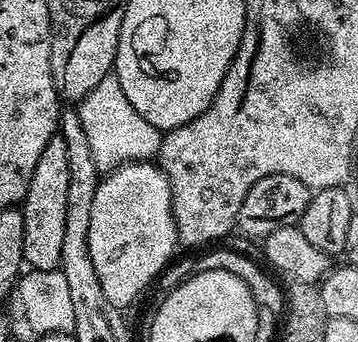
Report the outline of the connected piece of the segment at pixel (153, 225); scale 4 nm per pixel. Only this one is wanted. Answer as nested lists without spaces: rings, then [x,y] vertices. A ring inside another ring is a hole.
[[[155,162],[128,163],[125,167],[117,167],[116,170],[107,172],[101,178],[98,189],[94,193],[94,206],[90,208],[90,233],[88,234],[88,248],[90,249],[90,261],[94,261],[94,273],[98,273],[98,281],[102,281],[102,293],[116,307],[127,308],[127,303],[132,303],[148,286],[157,282],[158,276],[173,262],[178,240],[176,238],[176,222],[172,216],[172,194],[170,193],[170,181],[164,175],[164,171]]]

